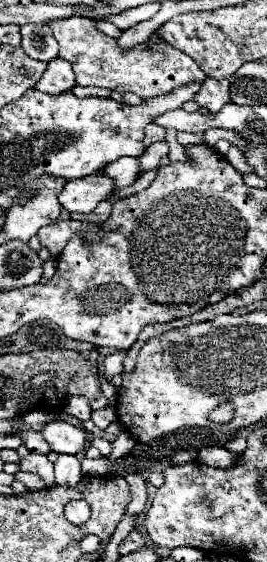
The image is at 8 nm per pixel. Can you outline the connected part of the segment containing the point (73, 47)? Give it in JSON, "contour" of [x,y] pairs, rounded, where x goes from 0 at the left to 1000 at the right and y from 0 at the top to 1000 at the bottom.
{"contour":[[[251,30],[176,41],[221,77],[221,101],[258,109],[281,126],[281,151],[356,151],[446,165],[506,165],[536,176],[633,169],[648,158],[700,148],[760,148],[768,130],[685,91],[618,73],[543,73],[498,87],[453,87],[423,66],[363,52],[363,41],[326,30]]]}

